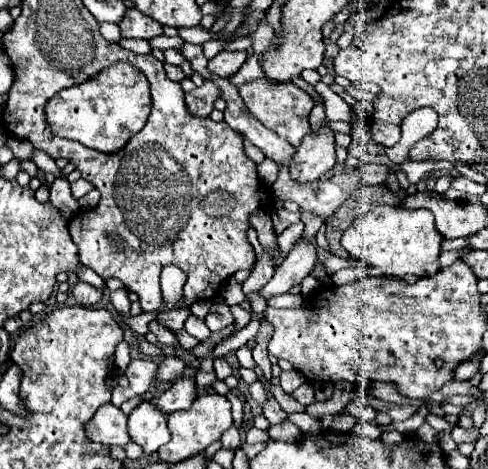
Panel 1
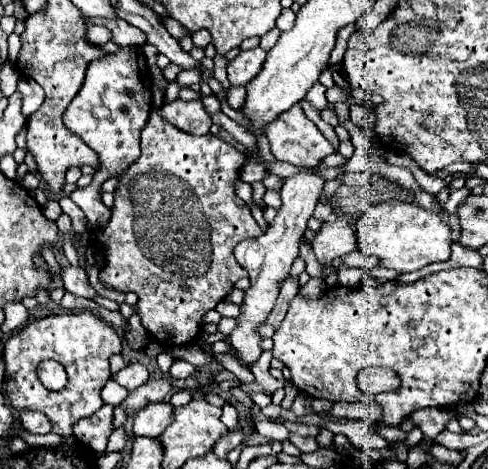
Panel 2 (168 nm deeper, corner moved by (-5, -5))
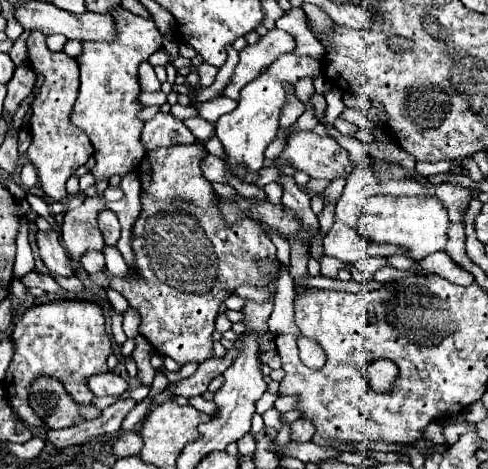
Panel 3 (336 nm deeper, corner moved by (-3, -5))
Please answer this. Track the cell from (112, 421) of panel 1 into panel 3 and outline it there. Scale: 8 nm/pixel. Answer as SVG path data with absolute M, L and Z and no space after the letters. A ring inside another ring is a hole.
M39 376L31 384L31 406L33 410L47 420L47 428L71 428L83 420L95 420L99 408L95 406L77 406L65 392L65 388L49 376Z

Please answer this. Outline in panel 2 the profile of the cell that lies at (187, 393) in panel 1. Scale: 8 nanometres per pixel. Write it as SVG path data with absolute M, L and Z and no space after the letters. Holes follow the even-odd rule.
M167 402L149 404L149 408L143 408L141 412L135 414L131 434L133 434L133 438L139 438L139 436L157 438L169 426L171 418L173 418L173 406L171 404L167 404Z

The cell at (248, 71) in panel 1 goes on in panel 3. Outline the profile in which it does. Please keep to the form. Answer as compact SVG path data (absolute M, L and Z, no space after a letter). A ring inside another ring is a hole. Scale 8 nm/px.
M217 96L217 98L213 98L211 102L199 104L197 110L199 110L199 116L201 116L201 118L209 120L211 124L215 124L215 120L217 120L219 116L231 112L235 106L237 106L235 100L231 100L231 98L227 98L227 96Z

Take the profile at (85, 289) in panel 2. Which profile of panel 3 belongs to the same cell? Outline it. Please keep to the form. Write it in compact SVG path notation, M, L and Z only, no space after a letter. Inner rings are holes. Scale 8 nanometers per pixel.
M55 230L51 232L37 232L37 246L39 246L39 256L49 268L51 274L71 278L73 276L73 266L71 260L59 240L59 234Z

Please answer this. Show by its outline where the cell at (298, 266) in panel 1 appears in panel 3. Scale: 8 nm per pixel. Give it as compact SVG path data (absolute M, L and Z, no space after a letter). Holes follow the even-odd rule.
M315 94L311 98L313 106L315 106L315 112L317 112L317 118L319 118L319 123L327 126L329 130L329 135L332 138L335 138L341 147L345 148L348 151L351 160L356 164L353 174L349 176L347 180L347 186L341 194L341 198L337 200L335 204L335 222L329 230L329 234L325 236L323 244L325 244L325 254L327 256L333 256L337 260L343 260L345 264L353 264L357 260L363 260L363 258L371 258L371 256L391 256L391 254L399 254L401 248L395 248L395 244L379 244L379 242L371 242L363 236L359 236L359 230L357 230L357 220L363 212L363 204L367 202L367 198L371 198L373 194L379 194L379 182L375 180L373 176L373 166L371 165L371 158L366 151L366 146L356 139L355 137L346 137L341 135L333 125L327 124L323 118L323 112L325 112L325 96L319 96Z

